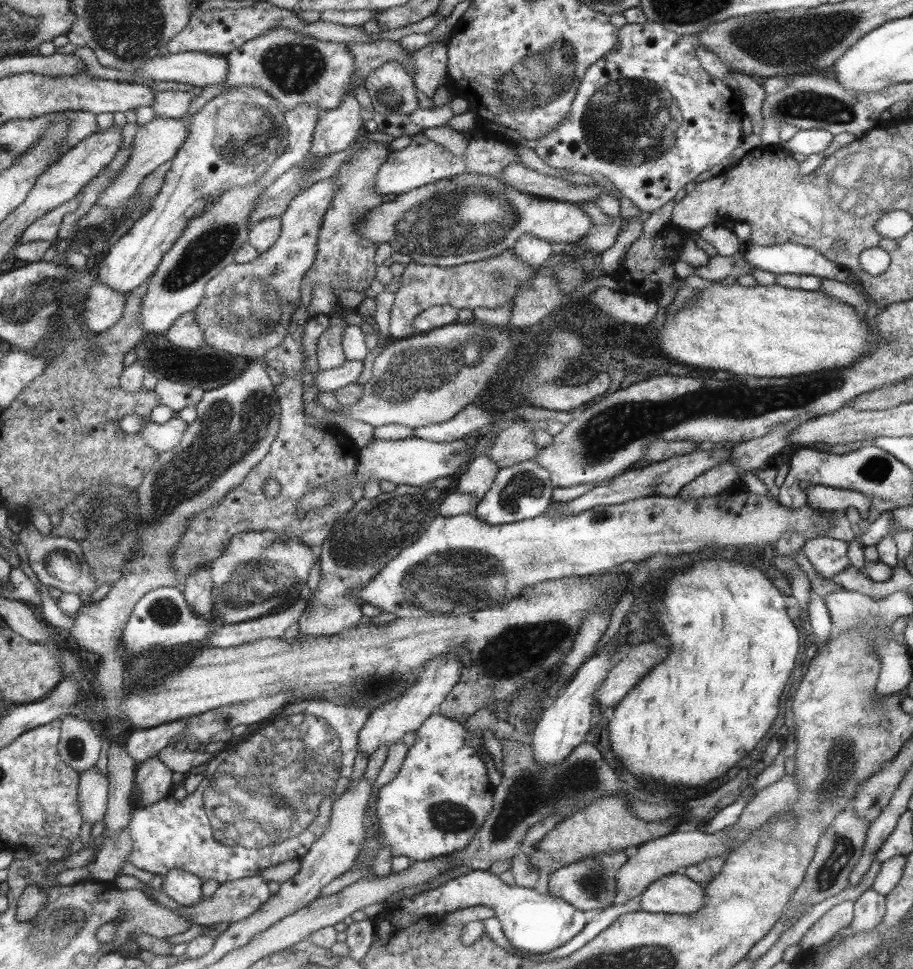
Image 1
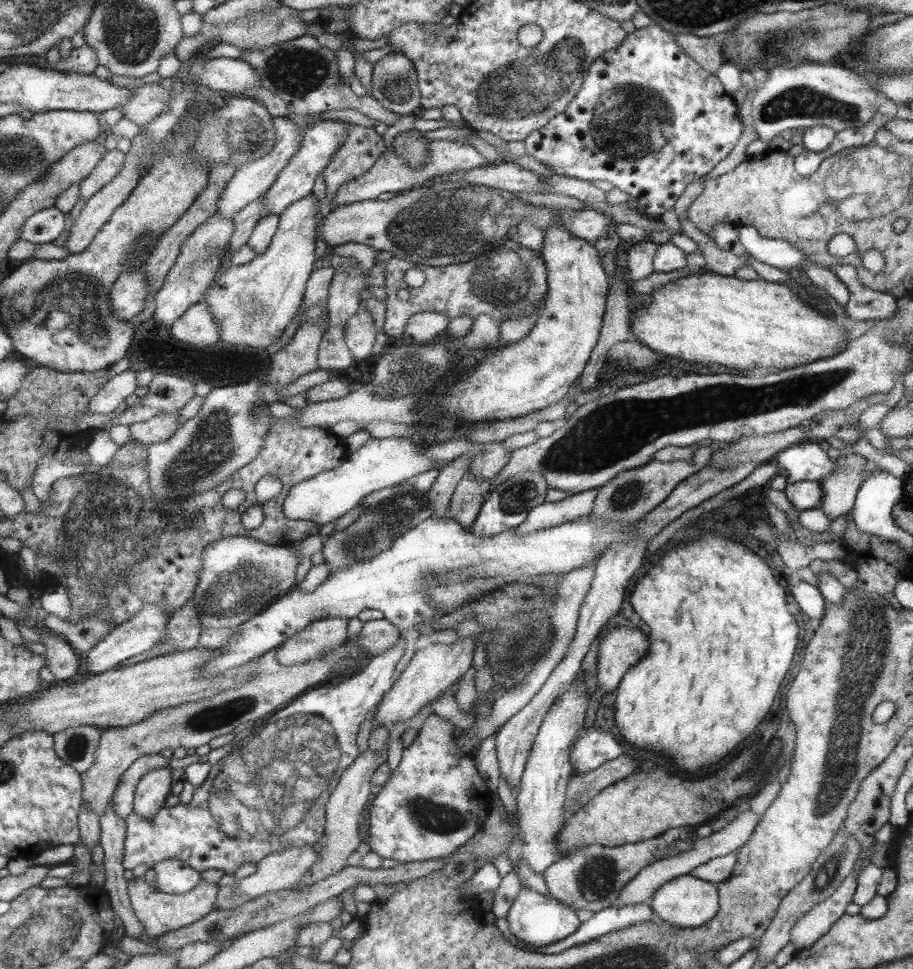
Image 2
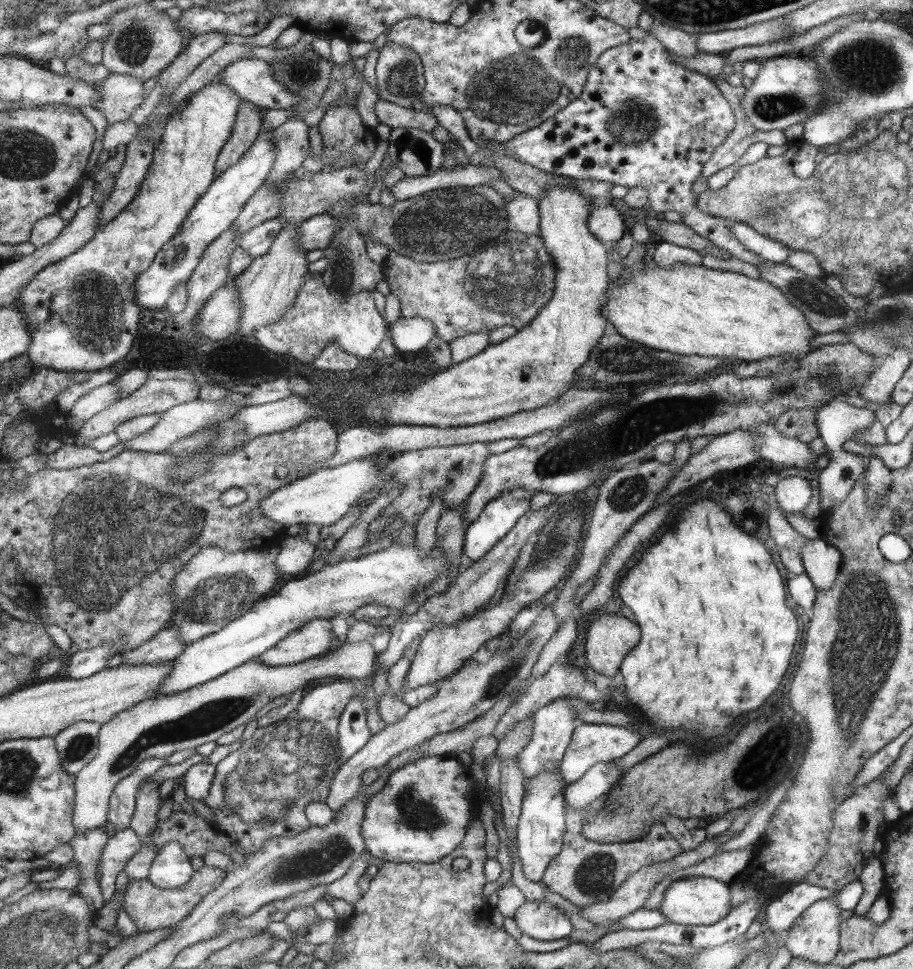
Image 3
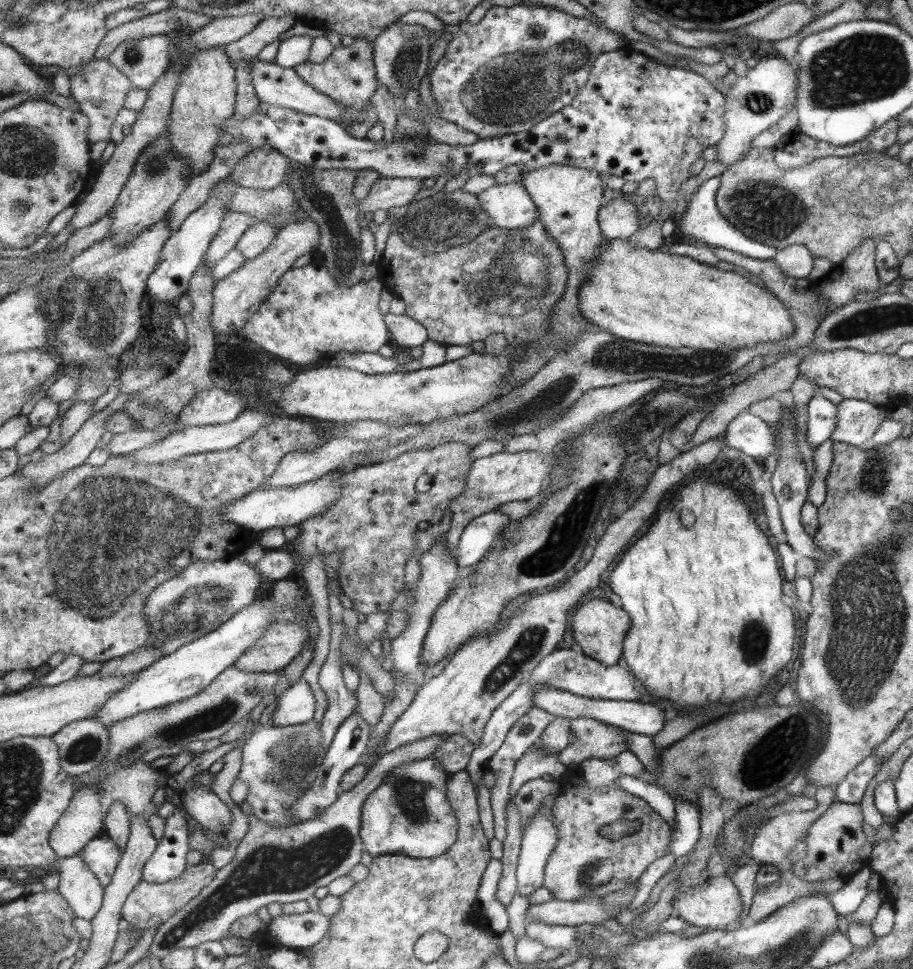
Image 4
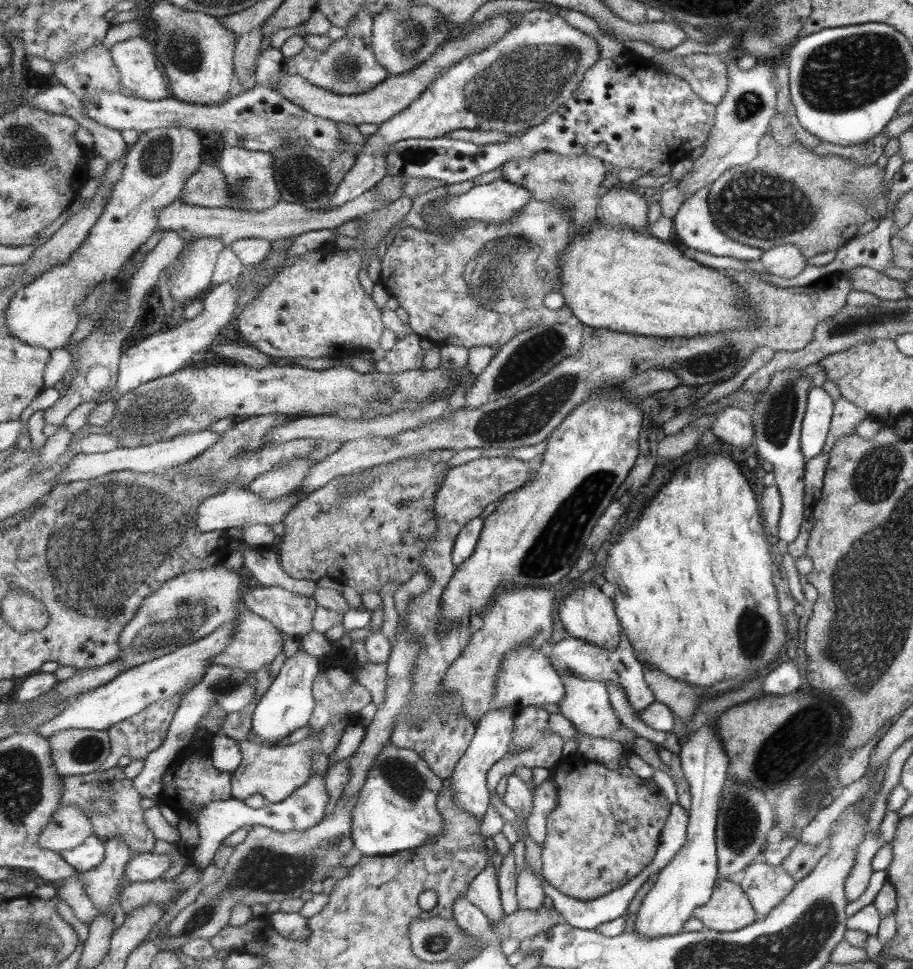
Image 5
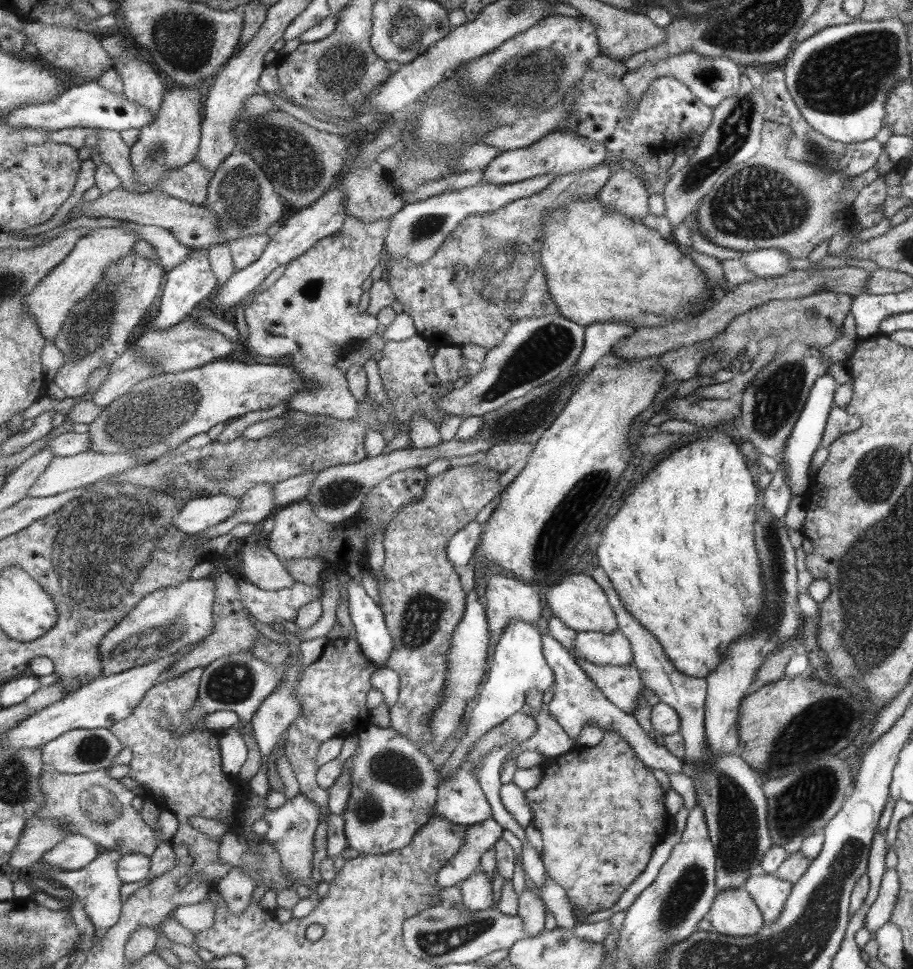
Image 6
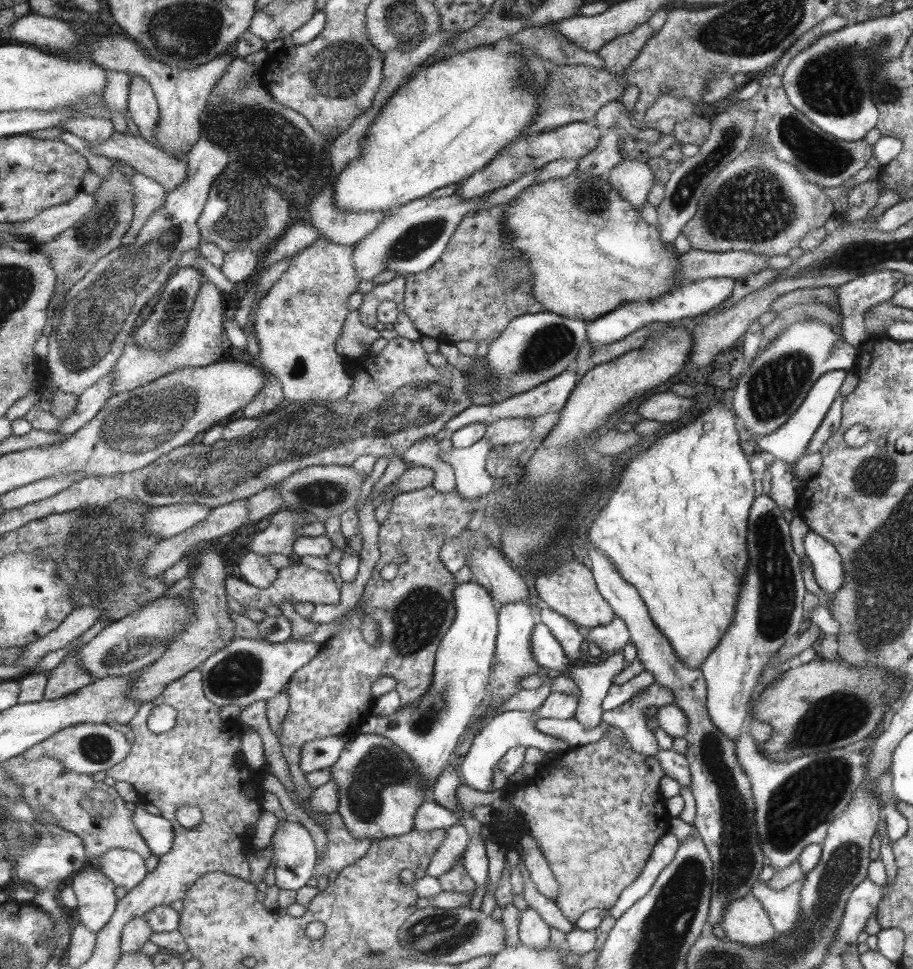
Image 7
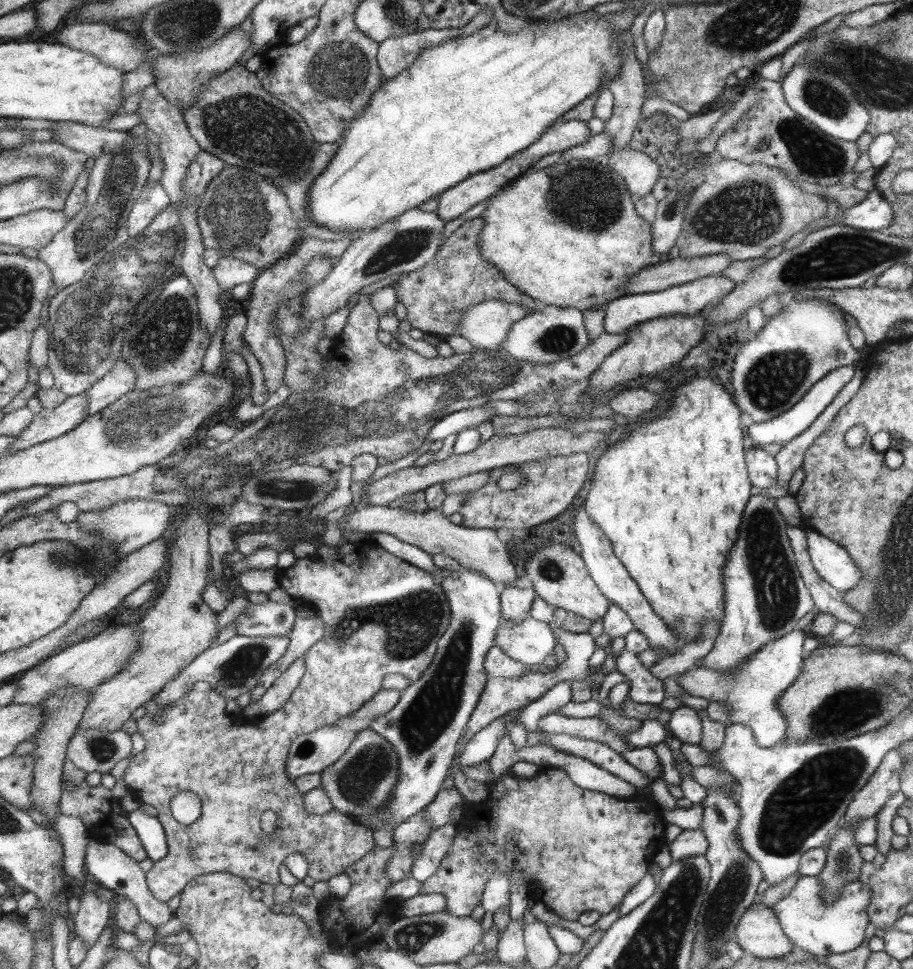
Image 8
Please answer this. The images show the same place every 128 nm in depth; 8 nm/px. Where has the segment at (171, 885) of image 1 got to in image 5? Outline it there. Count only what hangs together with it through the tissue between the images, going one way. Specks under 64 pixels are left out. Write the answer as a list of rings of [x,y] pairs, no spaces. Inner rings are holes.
[[[140,853],[135,855],[128,862],[126,875],[129,876],[129,882],[152,882],[172,866],[170,856],[163,854]]]

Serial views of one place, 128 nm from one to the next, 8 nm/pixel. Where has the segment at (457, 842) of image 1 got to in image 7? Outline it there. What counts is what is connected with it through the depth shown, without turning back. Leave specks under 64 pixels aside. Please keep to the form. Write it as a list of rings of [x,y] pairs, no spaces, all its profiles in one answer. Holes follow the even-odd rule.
[[[355,733],[355,737],[353,737],[352,740],[347,740],[347,742],[344,744],[344,750],[341,751],[340,758],[336,760],[329,770],[330,778],[333,779],[338,786],[338,806],[335,818],[340,819],[344,824],[345,830],[352,834],[353,838],[357,838],[357,840],[367,839],[367,841],[372,842],[373,840],[387,839],[390,837],[405,835],[407,832],[411,832],[413,829],[413,824],[415,824],[416,813],[419,811],[424,801],[430,798],[431,790],[427,792],[426,787],[431,786],[424,785],[424,780],[416,769],[416,765],[412,764],[408,753],[403,752],[392,740],[378,734]]]

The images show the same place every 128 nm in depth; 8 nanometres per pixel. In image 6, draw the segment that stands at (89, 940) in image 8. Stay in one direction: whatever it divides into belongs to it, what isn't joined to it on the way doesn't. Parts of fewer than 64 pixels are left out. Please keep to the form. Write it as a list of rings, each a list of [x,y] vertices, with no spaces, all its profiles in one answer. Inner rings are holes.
[[[111,850],[111,852],[102,851],[100,856],[93,861],[92,864],[82,868],[82,870],[73,870],[69,872],[51,870],[51,867],[48,867],[41,861],[37,863],[34,868],[39,868],[39,871],[43,871],[46,877],[63,884],[66,888],[66,895],[70,894],[81,899],[85,903],[87,912],[92,918],[96,928],[107,931],[113,928],[122,917],[125,899],[121,896],[121,888],[123,888],[124,883],[117,869],[119,868],[119,863],[121,863],[123,856],[121,852],[115,852],[115,850]]]

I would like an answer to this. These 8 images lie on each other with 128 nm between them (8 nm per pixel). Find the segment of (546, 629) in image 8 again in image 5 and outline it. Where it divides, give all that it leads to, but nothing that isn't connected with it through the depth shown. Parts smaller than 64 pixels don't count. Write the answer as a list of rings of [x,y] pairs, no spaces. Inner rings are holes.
[[[564,672],[564,674],[559,674],[559,676],[564,684],[565,694],[557,706],[560,714],[567,718],[568,722],[573,724],[578,730],[574,736],[564,739],[562,756],[569,756],[576,752],[576,738],[579,735],[591,735],[611,739],[620,742],[624,748],[630,750],[632,742],[639,739],[613,716],[614,711],[610,707],[608,692],[604,684],[593,680],[583,680],[572,674],[572,672]]]

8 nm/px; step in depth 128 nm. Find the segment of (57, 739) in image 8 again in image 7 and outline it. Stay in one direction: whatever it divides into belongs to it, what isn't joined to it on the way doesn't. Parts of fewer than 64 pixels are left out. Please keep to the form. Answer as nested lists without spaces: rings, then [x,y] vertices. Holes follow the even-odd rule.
[[[74,646],[53,670],[52,680],[47,683],[43,698],[53,700],[73,695],[96,681],[89,670],[80,664],[78,656],[82,647]]]

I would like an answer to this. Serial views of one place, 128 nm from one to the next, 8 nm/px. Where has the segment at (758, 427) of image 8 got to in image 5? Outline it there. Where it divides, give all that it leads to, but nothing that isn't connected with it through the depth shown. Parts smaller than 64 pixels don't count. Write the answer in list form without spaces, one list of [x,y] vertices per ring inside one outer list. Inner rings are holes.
[[[820,387],[809,389],[808,411],[800,430],[800,449],[806,459],[819,454],[832,417],[832,400]]]

